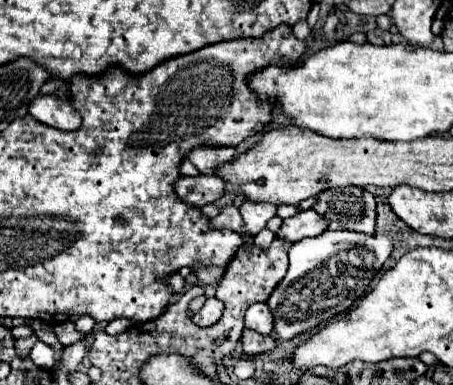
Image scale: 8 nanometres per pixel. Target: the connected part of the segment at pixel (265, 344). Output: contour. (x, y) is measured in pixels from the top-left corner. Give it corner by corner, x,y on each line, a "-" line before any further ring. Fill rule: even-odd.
246,328
242,334
242,346
244,346
246,356
256,356
256,354
264,354
264,352
274,350
276,340
272,336
264,336
264,334
258,334
258,332

